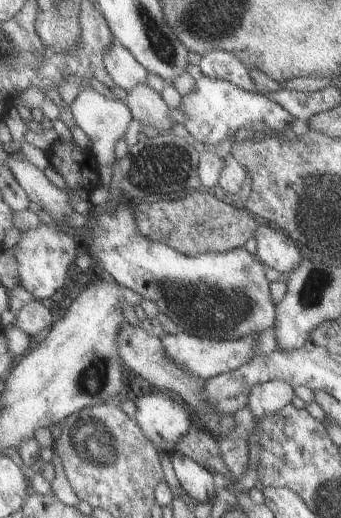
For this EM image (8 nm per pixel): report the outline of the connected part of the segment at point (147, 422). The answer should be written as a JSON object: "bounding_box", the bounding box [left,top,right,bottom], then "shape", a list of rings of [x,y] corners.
{"bounding_box":[133,391,193,454],"shape":[[[151,391],[147,395],[133,397],[135,413],[133,421],[155,452],[170,454],[174,451],[177,437],[183,435],[191,427],[189,415],[193,407],[189,407],[176,395],[163,395],[159,391]]]}

